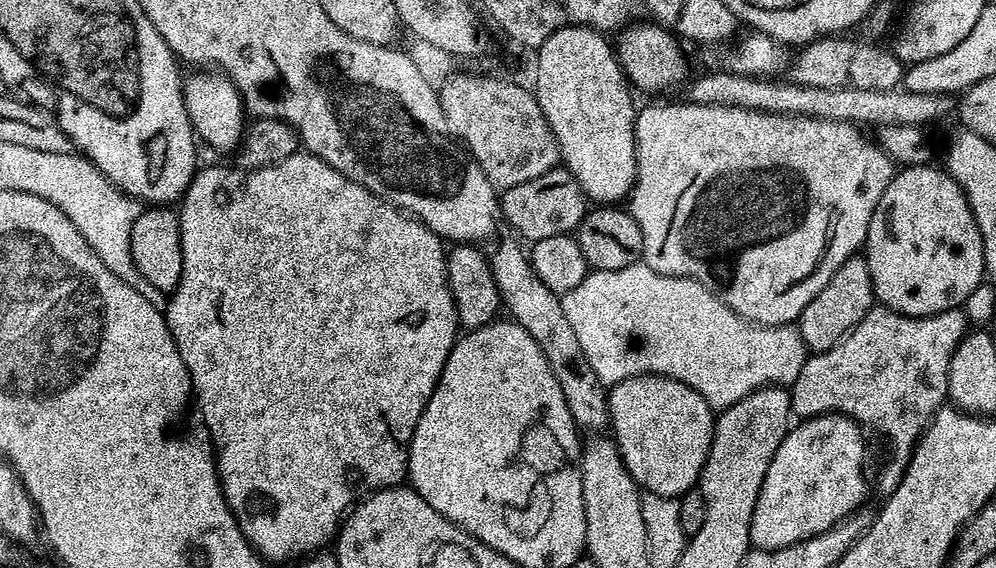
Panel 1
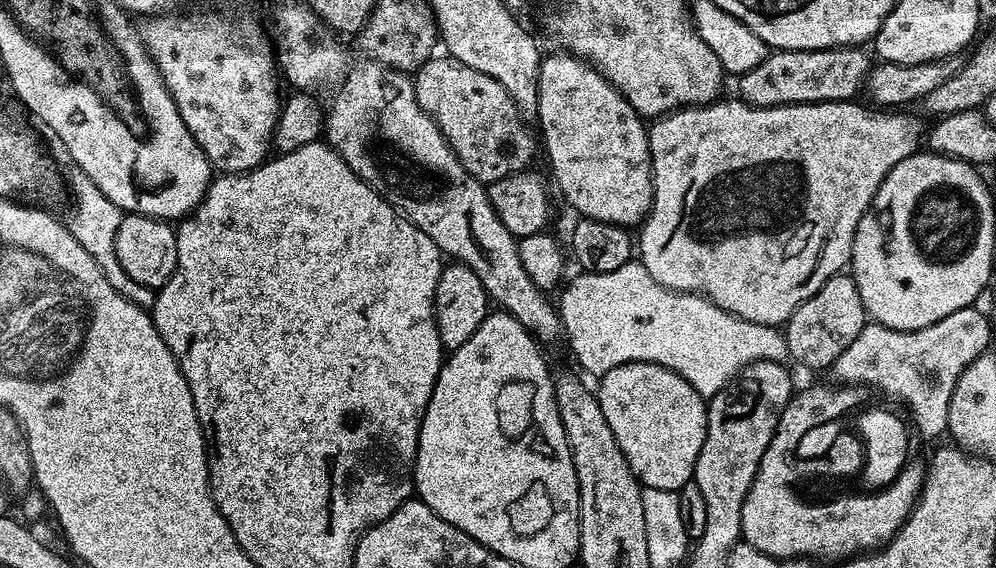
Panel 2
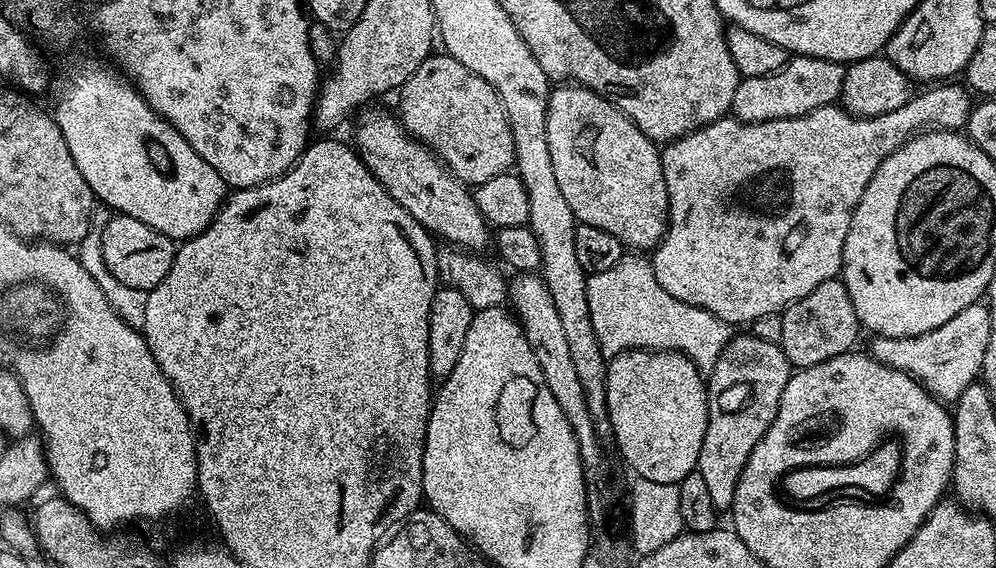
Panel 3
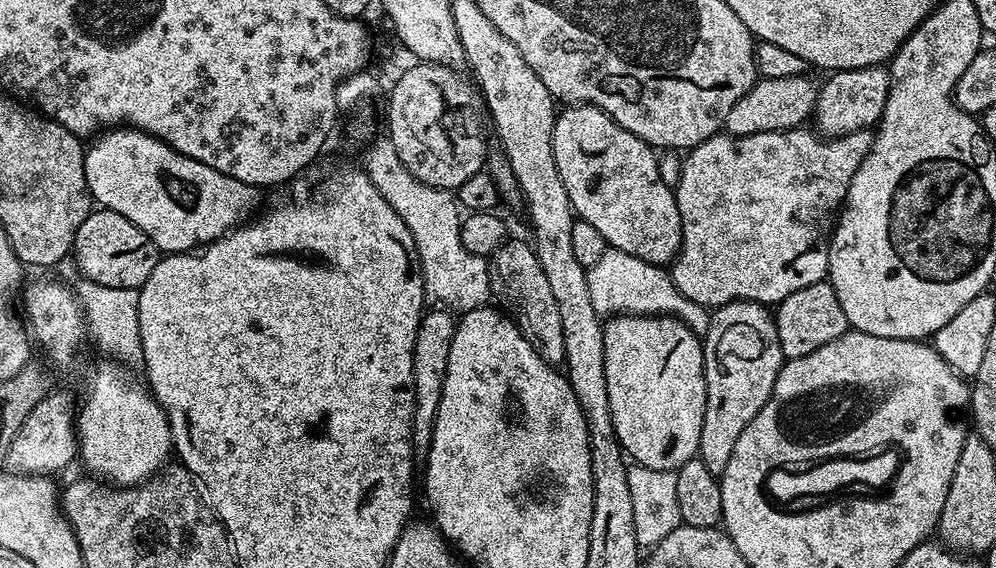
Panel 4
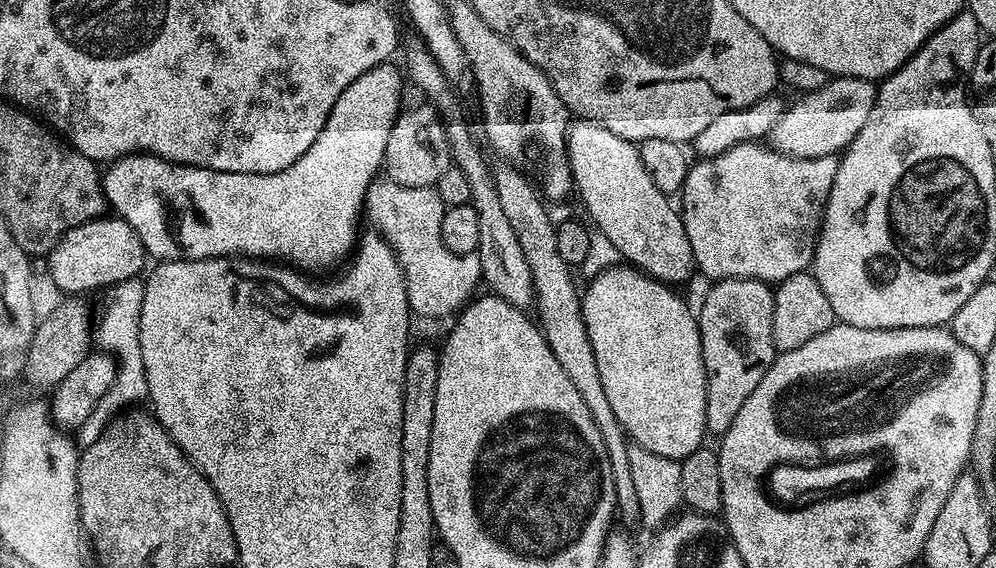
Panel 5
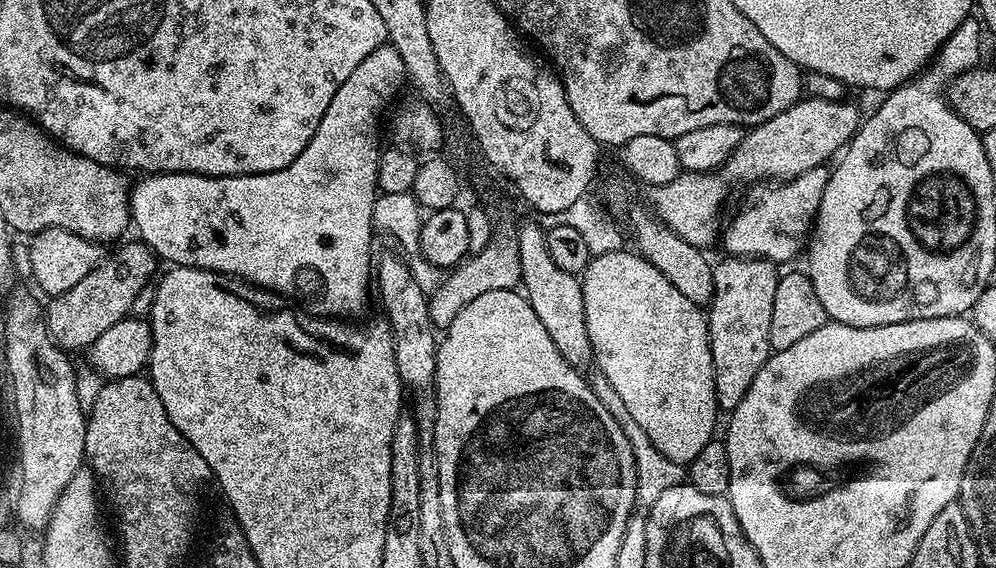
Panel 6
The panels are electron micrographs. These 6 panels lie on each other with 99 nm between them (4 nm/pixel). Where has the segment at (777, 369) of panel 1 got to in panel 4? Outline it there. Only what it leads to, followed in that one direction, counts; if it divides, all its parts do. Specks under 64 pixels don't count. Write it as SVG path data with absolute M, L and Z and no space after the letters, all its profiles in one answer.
M608 248L598 258L598 262L587 269L587 285L590 289L590 302L601 317L611 318L617 314L630 316L674 316L697 334L708 331L709 309L698 302L690 302L674 286L671 275L659 264L647 264L634 254L626 254L617 248Z

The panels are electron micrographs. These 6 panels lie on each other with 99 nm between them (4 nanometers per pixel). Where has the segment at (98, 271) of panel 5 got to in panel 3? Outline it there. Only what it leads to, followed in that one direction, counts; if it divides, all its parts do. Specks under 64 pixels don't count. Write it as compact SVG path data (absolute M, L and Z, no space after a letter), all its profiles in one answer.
M121 216L111 217L102 227L100 232L100 245L102 246L102 258L110 274L118 278L118 282L126 286L134 286L134 290L151 292L166 274L170 274L170 266L176 257L177 245L166 234L146 226L146 222L138 222L138 218Z

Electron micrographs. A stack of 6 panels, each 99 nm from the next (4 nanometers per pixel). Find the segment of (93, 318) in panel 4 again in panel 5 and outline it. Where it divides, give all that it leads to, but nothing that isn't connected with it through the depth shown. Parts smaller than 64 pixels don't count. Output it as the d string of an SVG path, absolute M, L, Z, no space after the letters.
M140 276L130 278L121 284L113 284L107 289L104 309L98 312L94 324L94 344L101 352L116 359L116 377L114 386L102 394L96 404L98 414L105 421L111 421L126 404L136 404L148 400L148 383L146 382L146 362L142 362L142 346L140 345L140 319L142 318L142 294L144 280Z

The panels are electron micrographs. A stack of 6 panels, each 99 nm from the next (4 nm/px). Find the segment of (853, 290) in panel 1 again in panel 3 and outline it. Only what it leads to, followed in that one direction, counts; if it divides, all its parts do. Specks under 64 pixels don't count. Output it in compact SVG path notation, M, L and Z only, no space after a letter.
M840 278L814 286L806 298L798 298L779 313L779 320L778 343L796 370L818 366L818 362L853 351L857 347L856 339L862 335L860 319L858 314L854 314L854 304L850 302L844 281Z

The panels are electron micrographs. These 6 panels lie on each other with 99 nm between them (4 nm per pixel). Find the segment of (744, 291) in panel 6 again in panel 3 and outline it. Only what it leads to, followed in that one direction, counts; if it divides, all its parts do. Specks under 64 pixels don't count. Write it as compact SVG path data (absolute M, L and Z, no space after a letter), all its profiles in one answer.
M733 335L728 341L718 362L707 373L708 385L708 421L706 422L706 438L702 438L702 450L698 454L696 471L702 474L710 499L717 510L731 509L734 502L734 490L738 486L738 478L762 434L770 430L774 422L774 414L778 414L778 402L782 402L782 390L786 390L786 382L790 382L793 374L792 363L780 348L779 343L763 340L760 336Z

